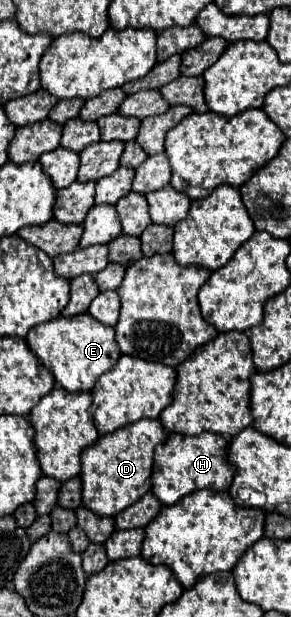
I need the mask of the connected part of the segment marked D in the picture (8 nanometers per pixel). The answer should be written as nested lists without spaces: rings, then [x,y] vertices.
[[[143,418],[137,425],[117,429],[117,433],[101,435],[101,439],[87,447],[81,455],[81,481],[83,481],[83,507],[93,509],[101,517],[113,517],[139,501],[151,491],[153,473],[153,451],[165,443],[167,431],[159,419]]]

